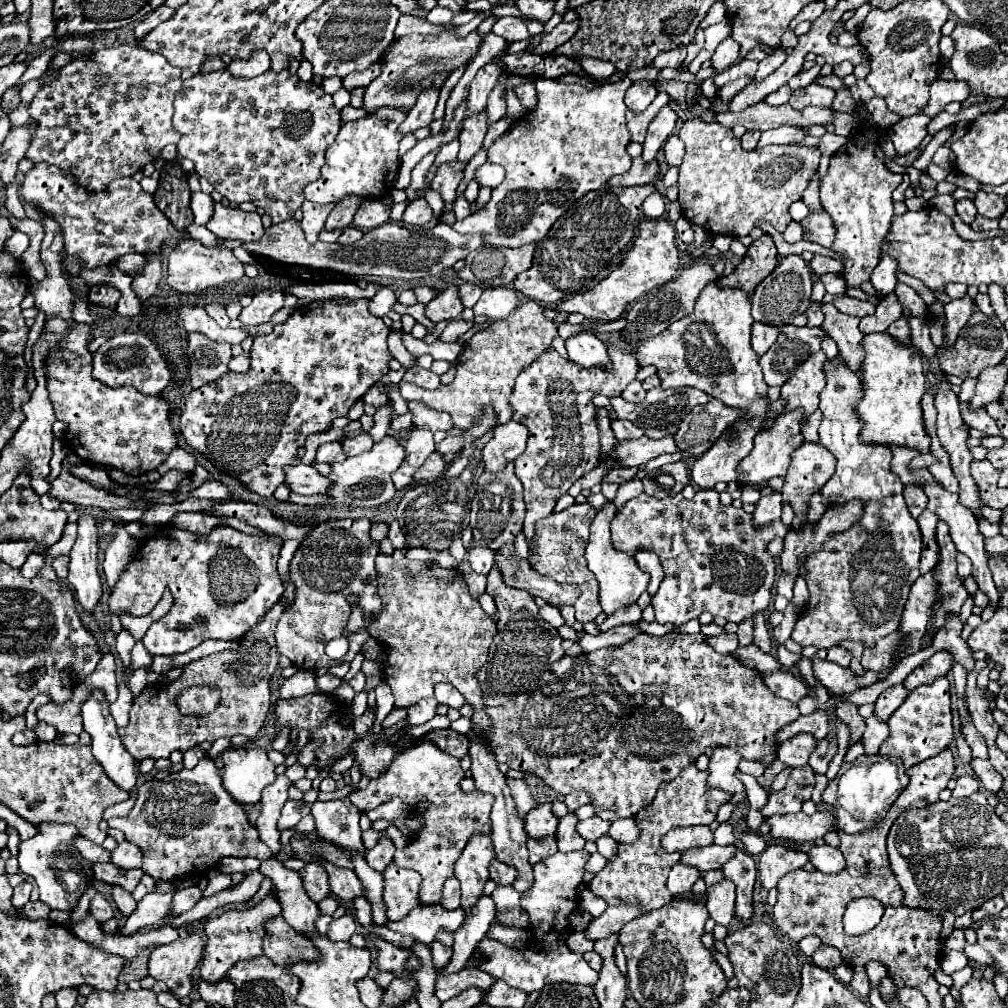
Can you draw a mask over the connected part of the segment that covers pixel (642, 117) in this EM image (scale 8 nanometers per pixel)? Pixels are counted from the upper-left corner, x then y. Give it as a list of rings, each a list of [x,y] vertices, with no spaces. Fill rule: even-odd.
[[[660,92],[654,99],[654,102],[640,114],[634,114],[634,112],[626,112],[626,122],[628,122],[628,130],[630,130],[631,141],[643,143],[648,130],[648,124],[650,120],[656,116],[656,112],[660,110],[660,106],[667,104],[670,96],[666,92]]]

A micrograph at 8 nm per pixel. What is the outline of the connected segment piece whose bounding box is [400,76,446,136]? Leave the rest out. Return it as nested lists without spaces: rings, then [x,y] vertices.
[[[436,76],[436,82],[432,88],[424,90],[416,102],[416,106],[408,112],[406,120],[400,124],[400,134],[406,136],[410,132],[414,132],[416,128],[422,128],[422,126],[428,126],[434,118],[432,118],[432,112],[436,108],[436,102],[438,102],[438,90],[442,88],[444,84],[444,76]]]

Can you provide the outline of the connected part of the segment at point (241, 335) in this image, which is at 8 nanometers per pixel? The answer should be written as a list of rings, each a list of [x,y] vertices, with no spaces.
[[[180,306],[178,308],[182,324],[188,332],[200,332],[214,342],[228,342],[228,344],[242,344],[248,338],[244,328],[220,328],[202,306]]]

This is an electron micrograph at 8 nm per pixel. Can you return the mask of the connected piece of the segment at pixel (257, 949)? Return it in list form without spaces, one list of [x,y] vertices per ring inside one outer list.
[[[270,890],[264,900],[260,900],[256,906],[246,908],[246,910],[228,910],[222,916],[210,918],[206,922],[206,936],[208,942],[204,946],[204,956],[200,962],[200,976],[206,982],[220,982],[224,980],[224,976],[228,974],[228,970],[238,962],[238,960],[248,960],[248,958],[256,958],[262,952],[262,942],[264,942],[264,934],[266,934],[266,922],[280,916],[282,914],[282,906],[278,902],[278,896]]]

